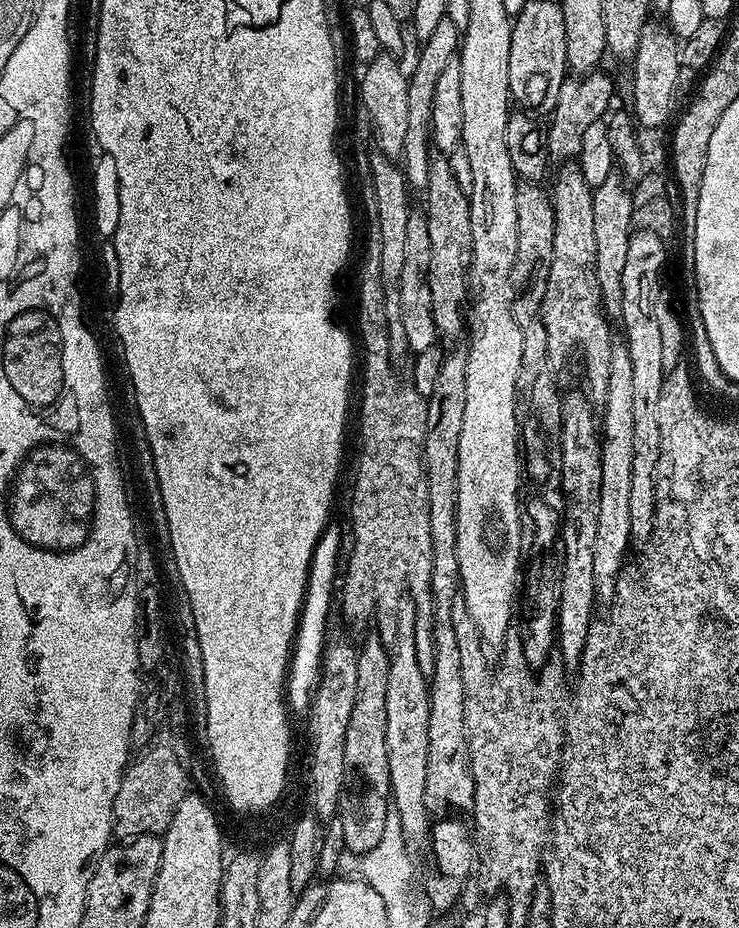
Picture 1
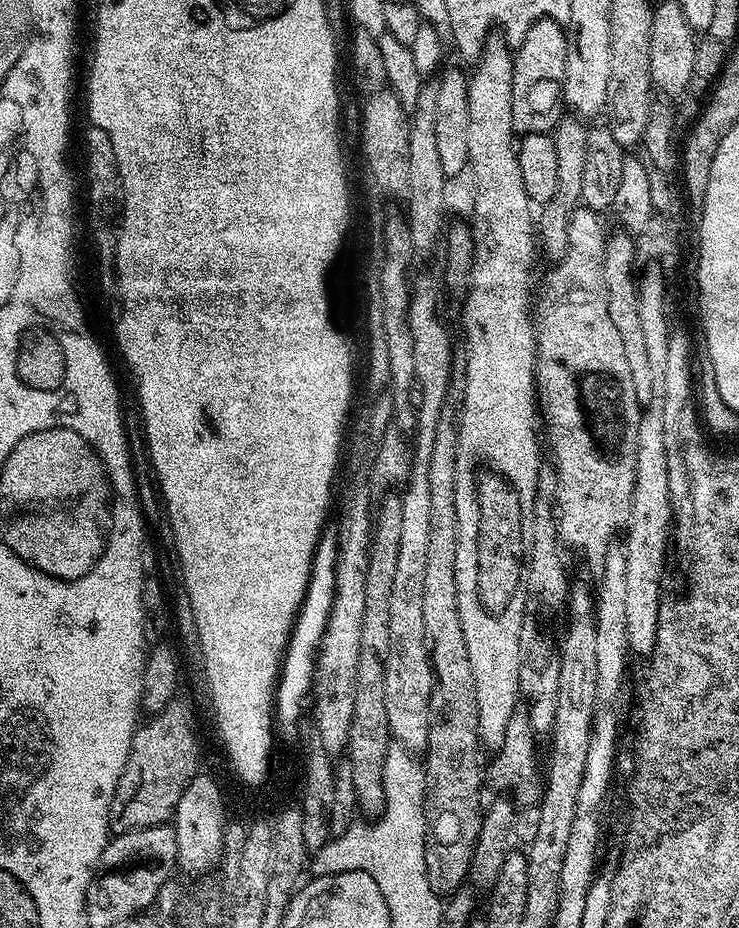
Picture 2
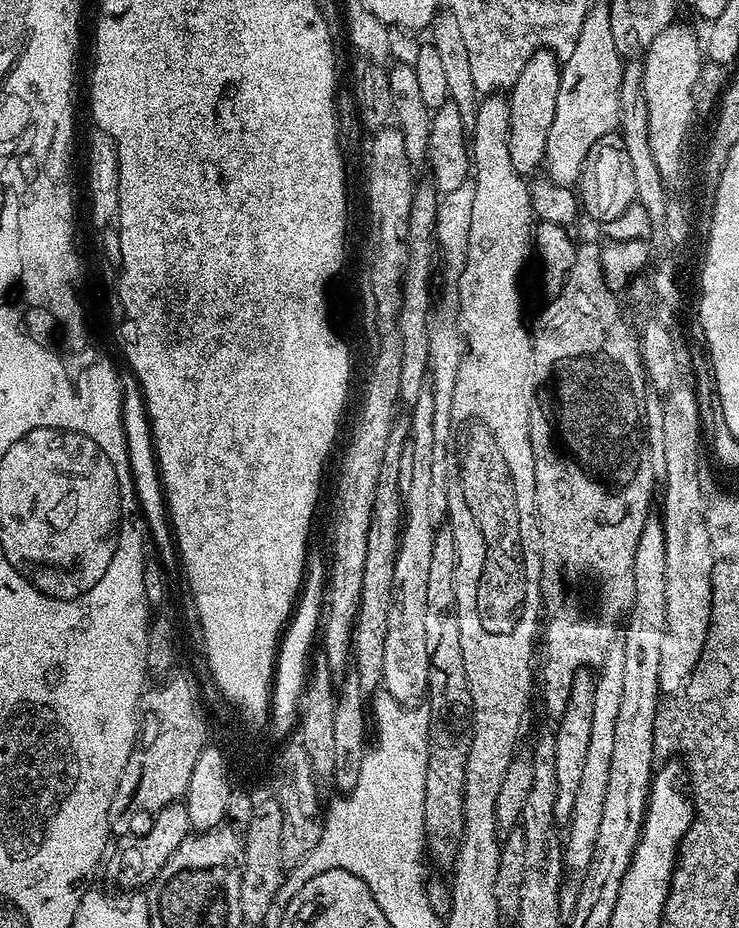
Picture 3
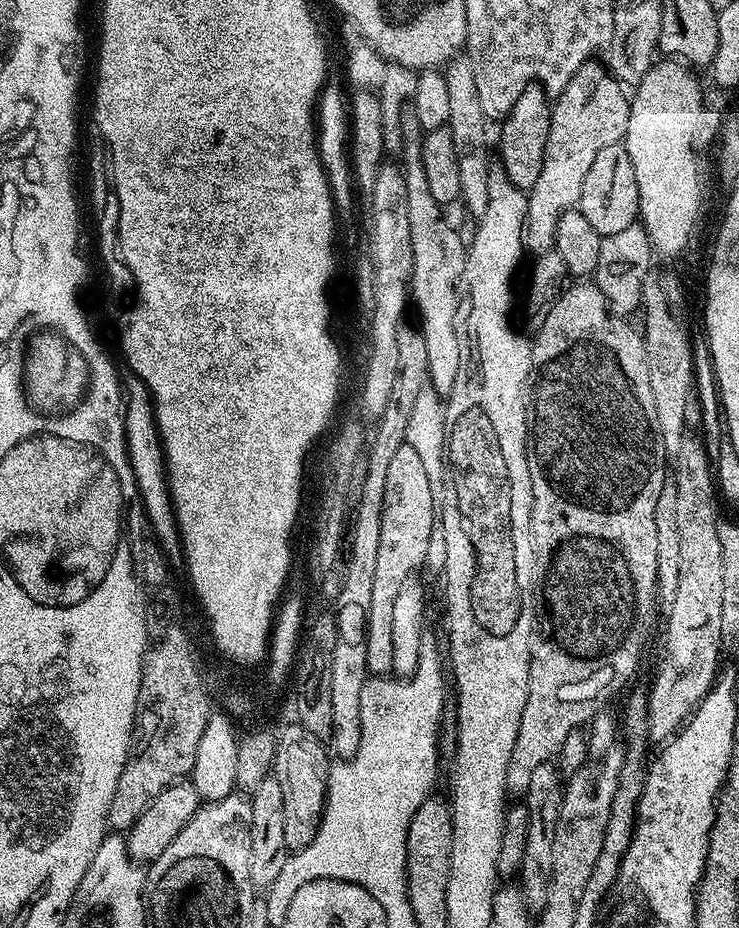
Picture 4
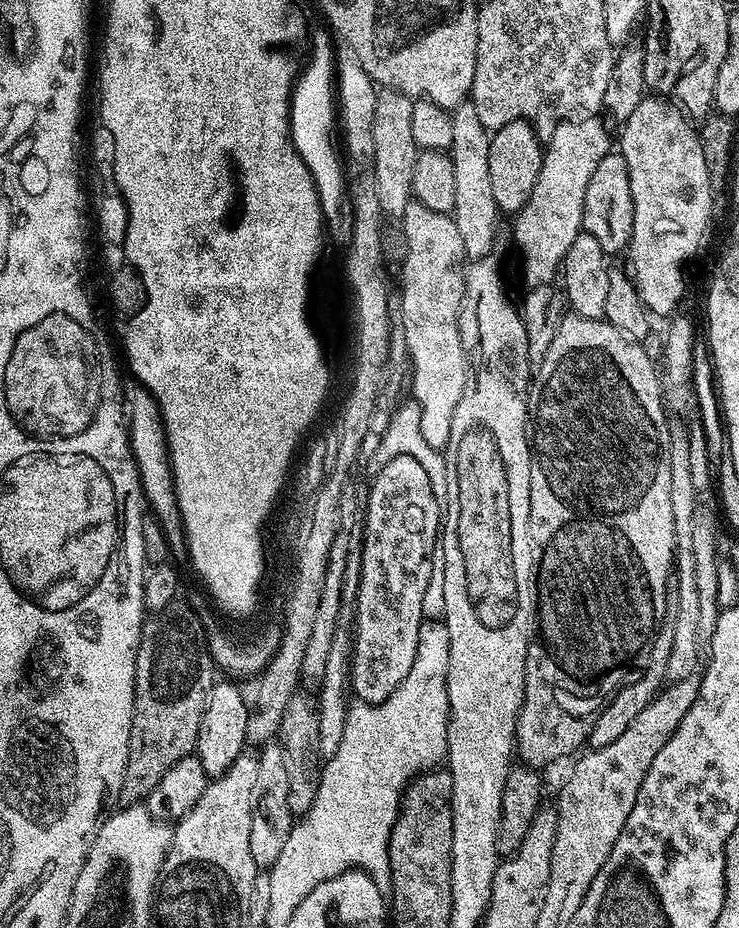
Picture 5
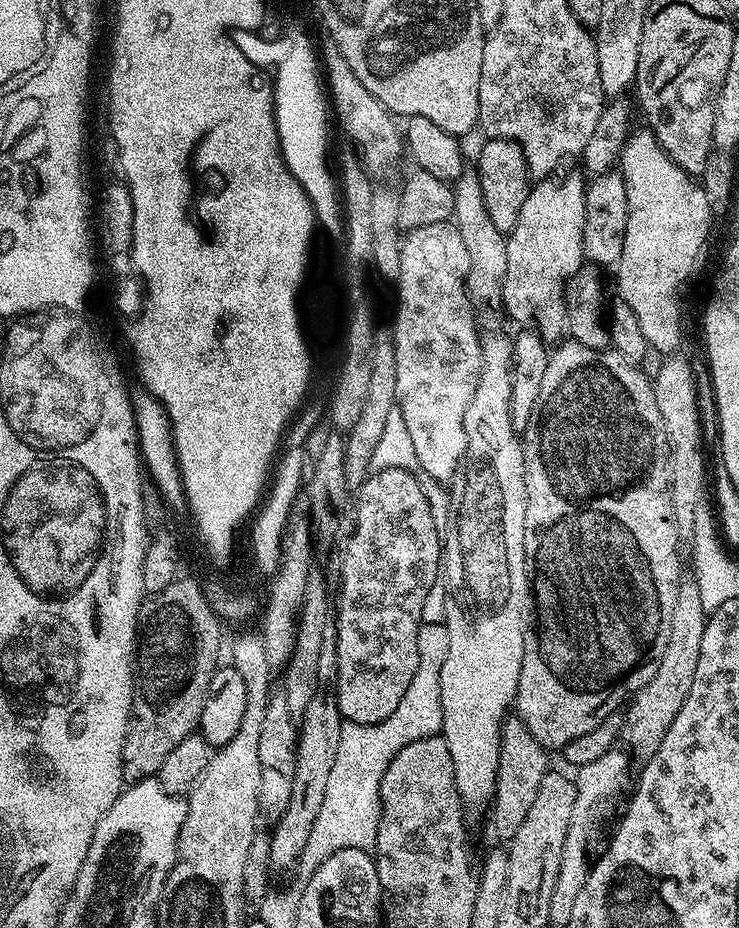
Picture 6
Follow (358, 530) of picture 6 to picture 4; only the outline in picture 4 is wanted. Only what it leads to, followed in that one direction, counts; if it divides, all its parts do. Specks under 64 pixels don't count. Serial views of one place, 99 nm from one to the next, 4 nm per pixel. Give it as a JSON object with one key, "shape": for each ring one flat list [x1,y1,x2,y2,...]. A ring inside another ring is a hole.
{"shape":[[404,443,402,446,398,446,398,450,395,451,394,458,391,459,390,466,387,467,386,475,386,486,385,486,385,502,382,506,381,512,381,533,379,535,378,543,378,560,375,563,375,575,374,575,374,590,371,591,371,601,370,601,370,610,368,614,368,633,366,634,366,666,368,667,369,673,376,678,384,678,392,672,392,663,394,662,394,641,392,635,391,621,392,614,394,611,394,601,398,598,398,593,402,591,402,586,406,586,408,580,413,579,417,575,416,571,424,568,424,559,427,554,427,547,429,545,431,528,434,527,438,522,438,500,437,497,432,495,432,487,430,486,429,475,426,474,425,467,422,466,422,461,418,456,414,447,408,443]]}

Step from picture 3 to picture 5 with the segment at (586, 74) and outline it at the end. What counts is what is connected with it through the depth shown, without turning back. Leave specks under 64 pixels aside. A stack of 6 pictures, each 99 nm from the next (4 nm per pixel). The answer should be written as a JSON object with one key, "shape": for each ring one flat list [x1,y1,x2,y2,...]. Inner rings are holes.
{"shape":[[569,118,556,127,554,134,546,141,542,170,538,170,538,182,534,182,530,202,526,202,526,206,515,213,516,225,512,228,512,236,516,239,517,250,520,251,520,264,524,267,524,280,528,286,552,284,557,279,566,250,570,250,570,242,574,242,574,238,582,231,586,186,590,186,590,177,598,162,602,162,602,158,606,158,610,151,608,128,596,119,600,118]]}

